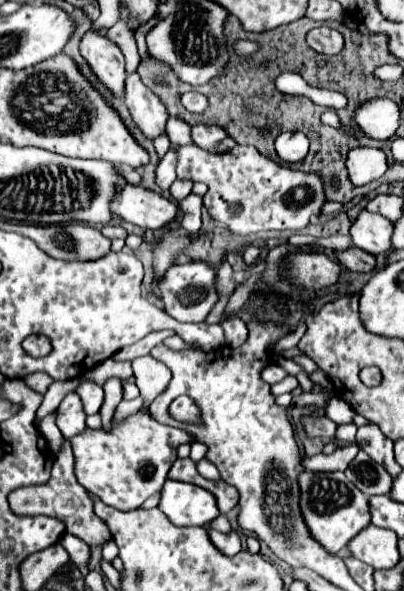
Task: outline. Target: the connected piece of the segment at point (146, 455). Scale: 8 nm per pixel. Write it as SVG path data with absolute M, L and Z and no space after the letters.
M138 411L122 423L112 423L112 431L86 429L70 442L76 453L78 481L106 505L120 511L132 511L162 489L176 461L178 445L192 443L192 437L182 429L162 425L152 415Z

